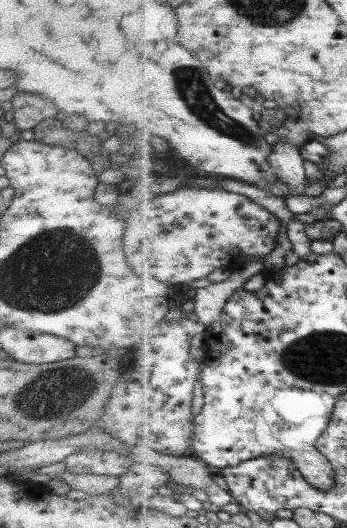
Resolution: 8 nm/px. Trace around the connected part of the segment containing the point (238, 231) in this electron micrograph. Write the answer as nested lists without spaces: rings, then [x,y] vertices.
[[[193,187],[183,189],[177,193],[163,195],[155,199],[151,205],[143,203],[137,205],[129,219],[125,229],[125,255],[129,267],[143,277],[157,277],[165,283],[190,284],[195,279],[207,278],[215,269],[227,267],[232,271],[245,268],[251,260],[263,260],[279,247],[277,235],[281,231],[281,220],[262,205],[255,203],[245,195],[223,189]]]

